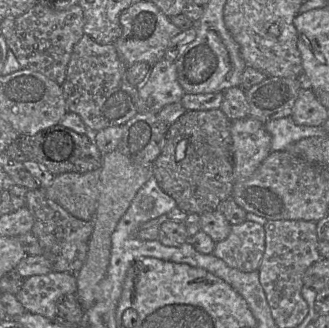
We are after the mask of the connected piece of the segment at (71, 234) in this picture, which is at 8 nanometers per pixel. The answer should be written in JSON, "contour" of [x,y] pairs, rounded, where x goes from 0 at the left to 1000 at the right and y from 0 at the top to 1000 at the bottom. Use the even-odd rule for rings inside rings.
{"contour":[[[119,570],[85,579],[82,588],[79,628],[103,662],[94,710],[116,729],[131,759],[131,777],[155,802],[158,826],[234,832],[261,793],[283,683],[277,674],[222,659],[167,613],[146,604],[137,576]]]}

